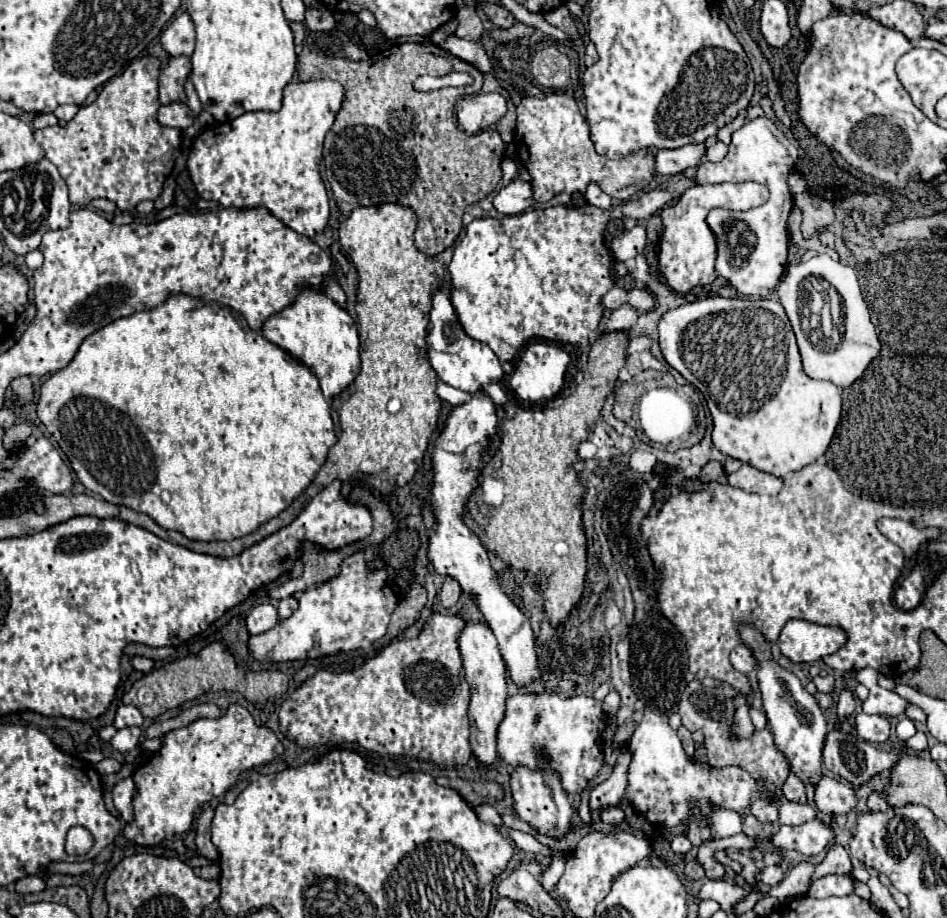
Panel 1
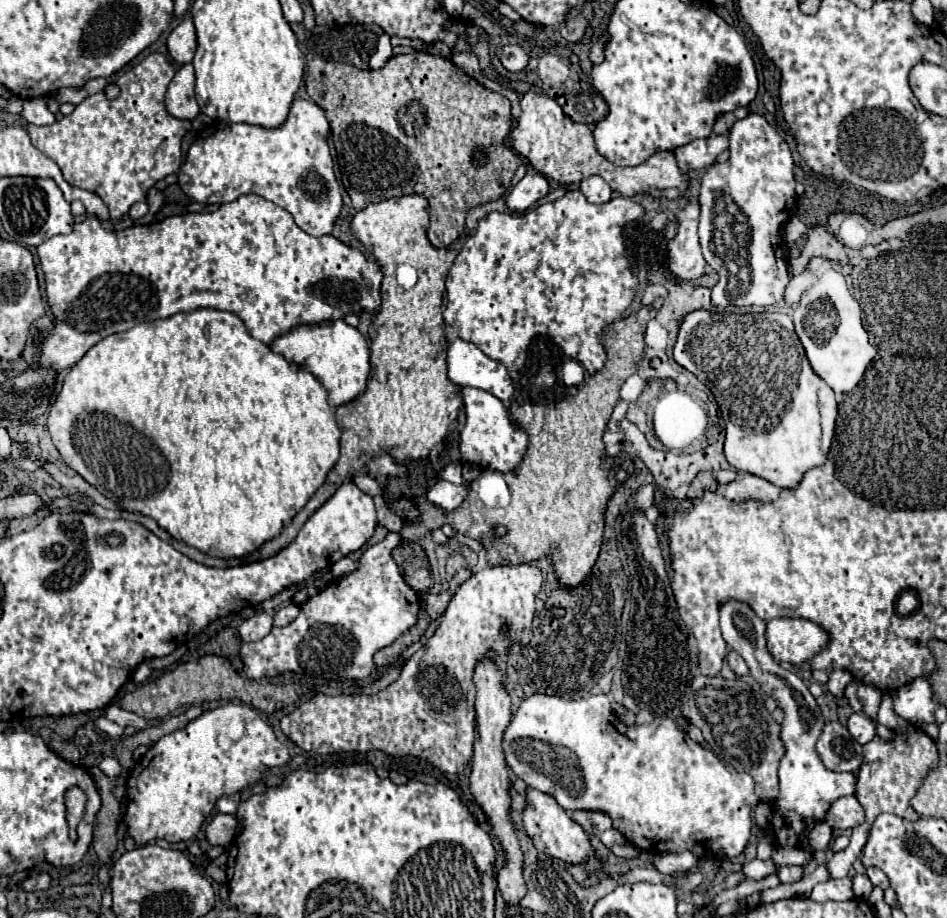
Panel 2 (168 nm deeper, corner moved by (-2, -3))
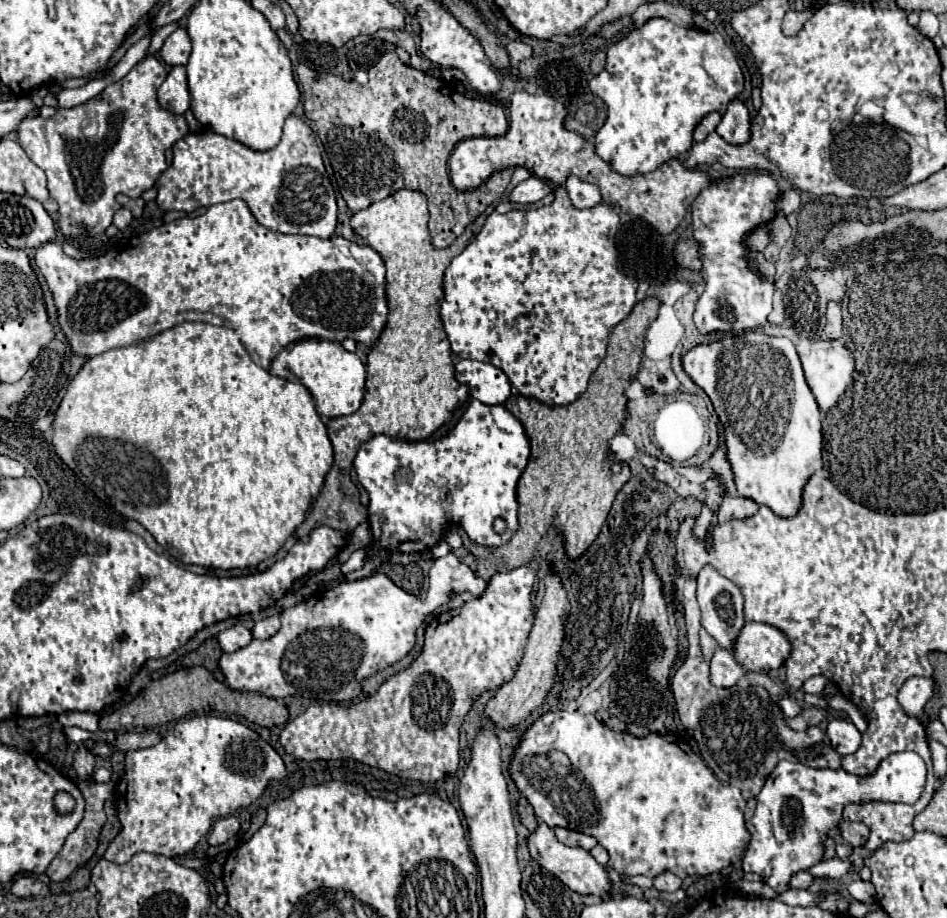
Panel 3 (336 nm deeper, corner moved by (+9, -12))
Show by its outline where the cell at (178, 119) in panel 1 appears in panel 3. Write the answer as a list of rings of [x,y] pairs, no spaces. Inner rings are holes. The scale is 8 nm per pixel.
[[[177,65],[169,71],[167,79],[159,87],[159,105],[171,113],[183,115],[189,109],[189,89],[187,89],[187,75],[185,67]]]

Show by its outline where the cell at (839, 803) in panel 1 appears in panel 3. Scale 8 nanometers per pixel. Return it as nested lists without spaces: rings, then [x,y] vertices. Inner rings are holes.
[[[841,821],[839,827],[841,827],[843,839],[847,843],[851,843],[853,847],[863,847],[865,841],[869,839],[869,829],[863,823],[847,823],[847,821]]]

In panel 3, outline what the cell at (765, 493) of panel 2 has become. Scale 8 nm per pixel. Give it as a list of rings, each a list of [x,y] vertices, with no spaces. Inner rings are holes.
[[[725,495],[723,503],[717,511],[717,519],[719,519],[719,523],[725,523],[729,519],[747,519],[747,517],[753,517],[757,513],[757,509],[759,509],[759,505],[751,499]]]

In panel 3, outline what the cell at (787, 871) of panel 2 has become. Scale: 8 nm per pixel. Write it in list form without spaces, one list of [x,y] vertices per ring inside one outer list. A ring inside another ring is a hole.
[[[800,871],[793,875],[793,881],[791,881],[791,887],[797,887],[797,889],[807,889],[813,883],[813,876],[807,871]]]

